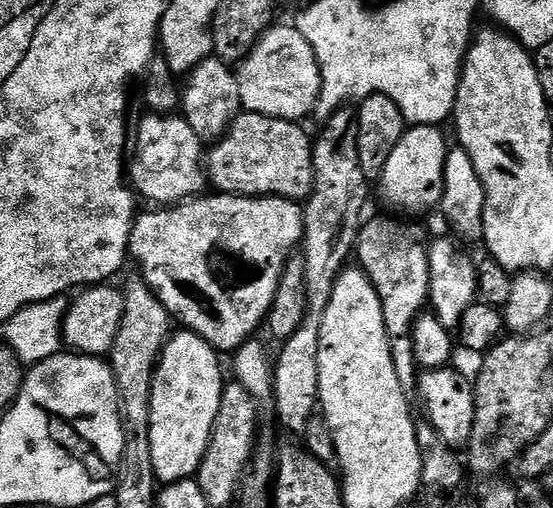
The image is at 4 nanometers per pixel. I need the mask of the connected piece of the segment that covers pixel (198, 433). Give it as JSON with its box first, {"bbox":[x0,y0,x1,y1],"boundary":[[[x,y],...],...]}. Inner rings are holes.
{"bbox":[150,330,226,485],"boundary":[[[187,330],[169,336],[168,343],[160,353],[150,398],[150,454],[154,457],[154,474],[161,485],[190,480],[199,473],[214,430],[214,418],[218,418],[218,406],[222,402],[226,383],[226,377],[220,373],[219,359],[221,357],[215,348],[211,348],[198,334]]]}

